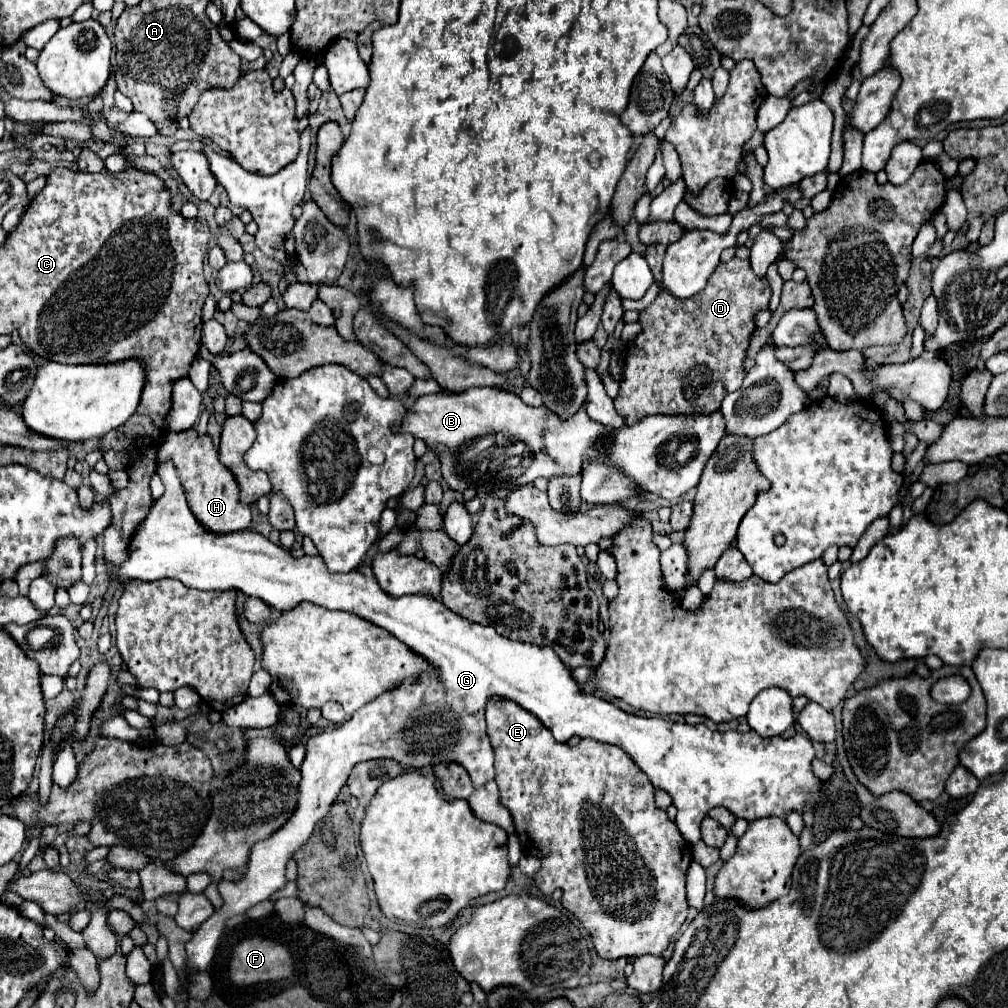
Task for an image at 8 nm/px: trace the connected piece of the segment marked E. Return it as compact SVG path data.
M491 700L487 704L487 732L495 750L495 782L499 784L499 792L501 792L501 804L509 808L513 822L515 822L515 830L517 836L521 840L521 848L523 854L533 854L541 860L541 868L537 870L537 874L533 876L537 888L545 894L551 896L555 890L563 890L561 896L561 904L565 910L569 910L581 924L583 928L591 934L593 946L597 950L597 954L601 958L613 960L613 958L639 958L645 954L653 954L653 956L661 956L665 952L665 948L669 946L671 938L679 932L679 928L683 926L685 918L687 918L687 900L685 900L685 874L687 868L691 864L691 844L685 842L685 838L681 836L681 832L677 830L675 822L671 822L667 818L667 812L655 806L653 800L653 784L649 782L649 778L645 778L645 774L631 762L631 758L617 746L611 744L603 744L597 740L581 740L579 746L571 748L567 744L559 744L555 742L553 734L549 734L549 730L545 726L541 726L541 722L527 710L523 710L521 706L509 702L509 700Z

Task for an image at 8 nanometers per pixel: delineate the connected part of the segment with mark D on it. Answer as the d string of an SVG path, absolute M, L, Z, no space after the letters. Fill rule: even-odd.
M731 258L729 262L721 262L713 276L709 278L705 290L695 294L693 298L679 300L671 296L667 290L655 298L655 302L639 316L643 326L641 334L627 346L625 370L621 378L621 390L615 398L615 410L627 420L627 424L635 424L645 416L655 414L713 414L719 410L725 394L737 390L747 374L743 368L749 338L755 330L755 312L769 306L771 288L767 280L753 274L751 264L741 258Z

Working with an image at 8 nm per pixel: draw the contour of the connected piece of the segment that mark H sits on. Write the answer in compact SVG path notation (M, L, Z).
M195 430L185 432L169 432L159 450L157 450L157 464L171 460L181 476L181 484L187 492L189 506L195 518L213 534L231 534L237 530L251 528L251 510L247 504L239 502L239 484L235 482L233 474L219 462L217 448L213 446L211 438L197 436Z

